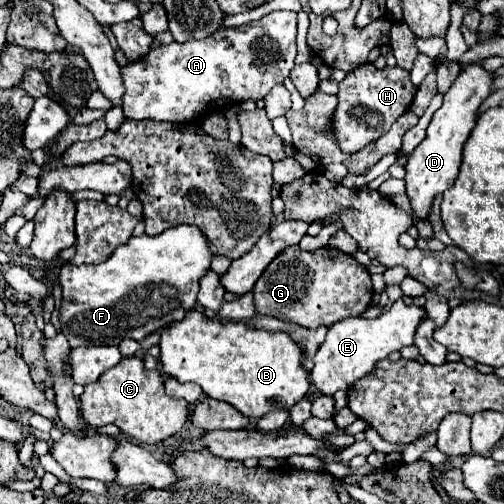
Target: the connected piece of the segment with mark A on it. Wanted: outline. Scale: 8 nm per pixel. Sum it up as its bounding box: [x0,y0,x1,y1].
[121,11,297,123]

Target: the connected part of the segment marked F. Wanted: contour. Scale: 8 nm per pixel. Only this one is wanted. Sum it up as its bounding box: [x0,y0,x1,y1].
[59,225,213,349]

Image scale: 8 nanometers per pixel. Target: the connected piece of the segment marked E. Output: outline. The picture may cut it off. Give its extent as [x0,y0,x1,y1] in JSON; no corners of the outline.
[311,299,427,395]

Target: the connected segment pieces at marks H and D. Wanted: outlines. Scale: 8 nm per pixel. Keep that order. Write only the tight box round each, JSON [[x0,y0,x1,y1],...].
[[333,65,415,151],[405,63,493,219]]

